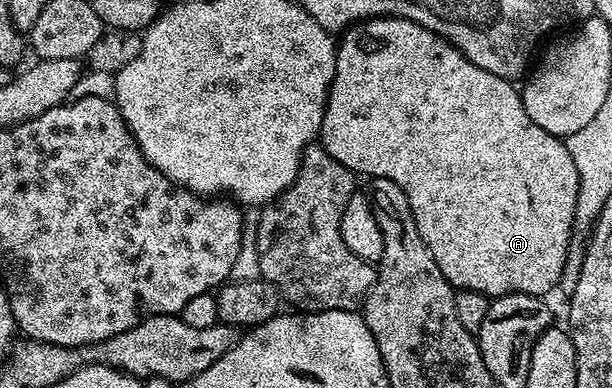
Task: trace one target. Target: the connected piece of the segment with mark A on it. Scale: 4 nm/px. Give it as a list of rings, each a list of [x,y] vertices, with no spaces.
[[[373,17],[367,20],[366,27],[372,30],[372,35],[364,35],[360,39],[361,28],[353,25],[343,32],[342,42],[336,48],[336,72],[328,89],[328,104],[324,106],[318,136],[319,146],[324,147],[326,153],[334,157],[334,161],[346,165],[346,169],[353,173],[368,175],[367,177],[372,179],[389,179],[402,189],[402,193],[406,193],[406,201],[410,201],[418,233],[422,233],[426,249],[430,249],[434,261],[438,261],[438,269],[442,269],[446,281],[452,284],[453,288],[482,293],[489,297],[547,296],[547,291],[551,287],[555,288],[562,277],[562,265],[566,265],[568,246],[576,222],[578,169],[574,169],[574,157],[570,157],[567,142],[561,136],[546,133],[546,129],[530,121],[521,92],[517,88],[515,91],[512,88],[515,86],[509,80],[494,73],[486,73],[486,69],[478,69],[478,65],[474,65],[474,61],[465,57],[453,43],[446,42],[442,36],[434,34],[430,29],[418,25],[412,19],[391,17]]]

